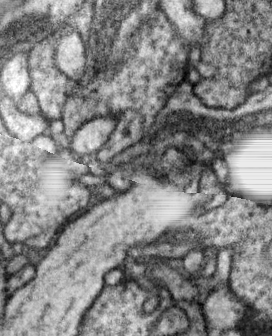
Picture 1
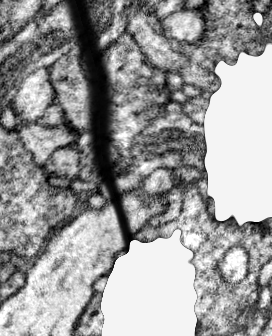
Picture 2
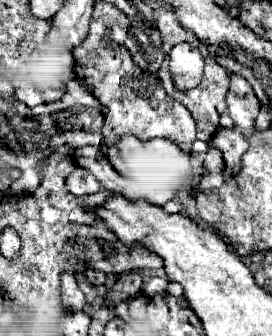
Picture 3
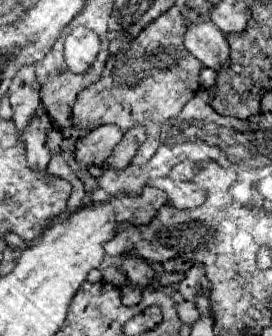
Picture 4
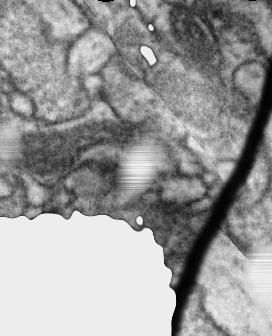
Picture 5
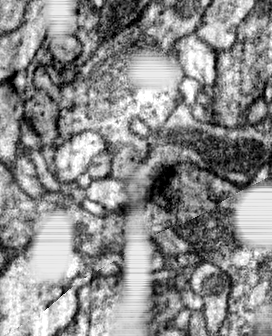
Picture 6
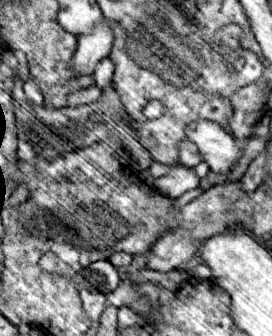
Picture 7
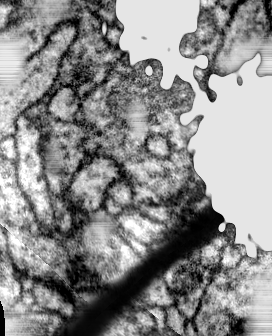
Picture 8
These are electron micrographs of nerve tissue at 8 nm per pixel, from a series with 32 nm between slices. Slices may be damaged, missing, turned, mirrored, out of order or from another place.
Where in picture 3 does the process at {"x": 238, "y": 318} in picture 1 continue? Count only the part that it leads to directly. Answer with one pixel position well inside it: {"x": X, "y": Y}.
{"x": 76, "y": 325}

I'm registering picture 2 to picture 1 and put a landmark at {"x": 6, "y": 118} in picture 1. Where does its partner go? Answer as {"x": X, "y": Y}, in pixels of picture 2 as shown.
{"x": 23, "y": 133}

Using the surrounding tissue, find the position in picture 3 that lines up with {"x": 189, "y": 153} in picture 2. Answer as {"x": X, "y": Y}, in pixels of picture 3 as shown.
{"x": 63, "y": 131}

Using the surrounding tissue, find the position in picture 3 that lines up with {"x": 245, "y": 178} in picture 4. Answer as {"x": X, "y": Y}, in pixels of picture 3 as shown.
{"x": 29, "y": 165}

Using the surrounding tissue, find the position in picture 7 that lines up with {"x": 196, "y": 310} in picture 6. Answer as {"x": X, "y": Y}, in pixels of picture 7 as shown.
{"x": 111, "y": 307}

